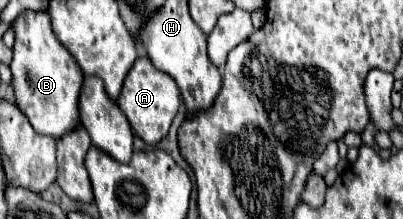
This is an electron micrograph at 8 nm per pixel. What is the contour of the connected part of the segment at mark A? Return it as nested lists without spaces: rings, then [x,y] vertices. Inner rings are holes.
[[[138,58],[124,80],[118,106],[126,114],[136,136],[140,136],[146,144],[158,144],[168,134],[168,128],[180,108],[180,92],[166,72],[156,70],[148,58]]]

